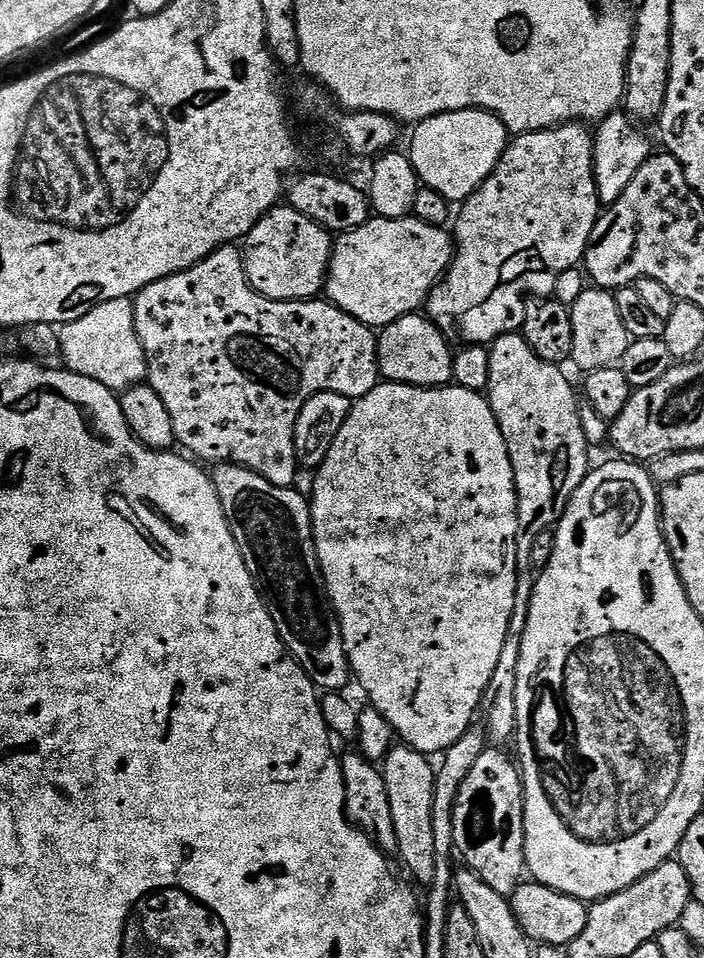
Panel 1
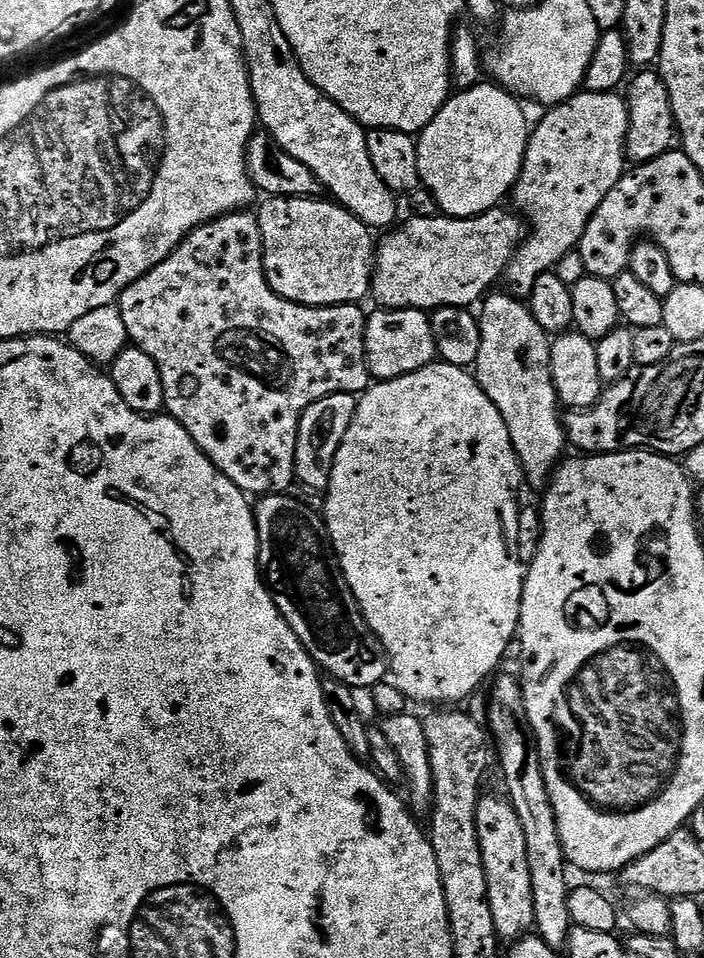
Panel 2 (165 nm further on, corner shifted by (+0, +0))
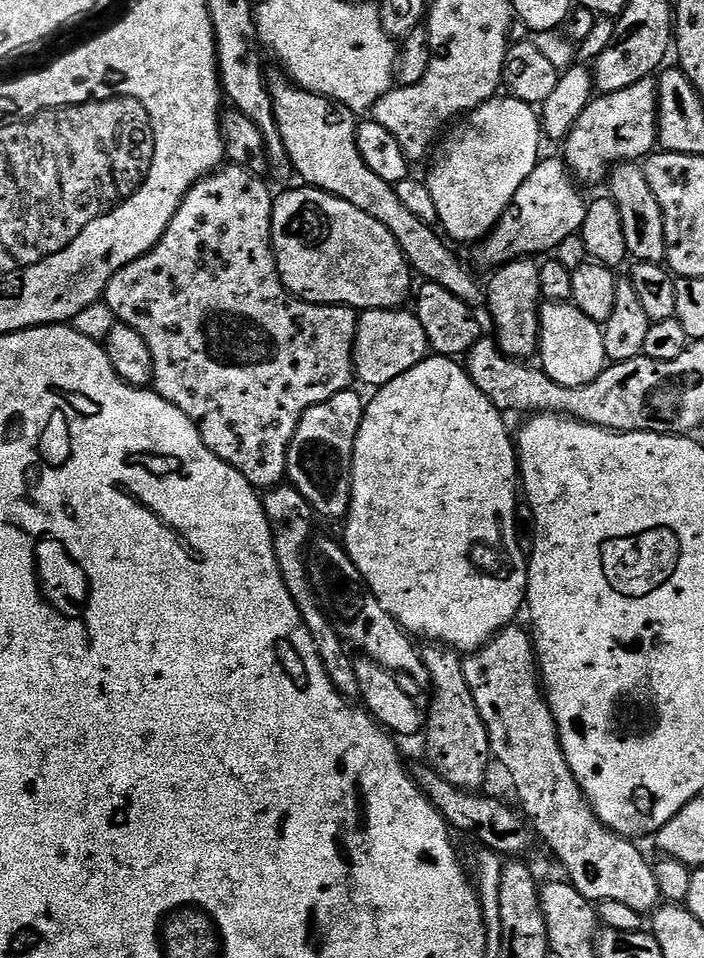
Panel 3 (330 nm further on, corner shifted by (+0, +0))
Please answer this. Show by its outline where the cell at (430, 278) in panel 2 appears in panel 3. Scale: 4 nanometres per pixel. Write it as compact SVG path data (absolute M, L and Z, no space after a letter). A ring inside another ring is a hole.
M541 159L534 174L530 174L530 178L518 186L518 194L514 194L510 206L495 228L479 241L475 249L477 258L489 264L489 269L495 270L515 260L540 258L555 253L557 246L566 242L566 238L577 235L586 222L588 204L579 190L577 181L570 175L563 159Z

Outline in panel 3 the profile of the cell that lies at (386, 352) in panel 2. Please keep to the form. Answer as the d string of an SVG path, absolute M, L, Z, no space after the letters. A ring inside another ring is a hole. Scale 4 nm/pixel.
M369 308L359 313L356 322L356 341L352 351L352 366L355 379L359 383L361 380L362 383L369 384L372 390L379 390L385 384L394 382L394 378L406 374L429 355L430 349L422 323L420 323L415 311L404 311L400 308Z

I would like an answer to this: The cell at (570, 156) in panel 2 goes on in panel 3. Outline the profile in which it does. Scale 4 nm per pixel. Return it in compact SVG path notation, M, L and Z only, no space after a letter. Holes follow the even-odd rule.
M649 78L638 82L634 86L626 86L626 90L605 92L591 99L589 104L585 106L585 109L582 110L581 116L578 118L576 124L569 130L568 135L562 141L562 147L564 147L562 159L567 164L569 173L581 185L603 185L616 165L636 162L641 158L647 158L653 155L657 144L656 80Z

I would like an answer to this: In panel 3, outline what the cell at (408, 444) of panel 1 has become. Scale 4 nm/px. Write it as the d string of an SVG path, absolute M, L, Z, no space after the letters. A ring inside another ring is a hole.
M429 355L418 366L414 366L406 374L394 378L394 382L385 384L375 393L373 400L369 399L364 405L364 417L358 430L358 438L354 442L352 455L352 501L348 507L348 515L343 521L344 540L342 547L354 566L362 574L368 589L376 595L376 601L386 609L389 616L393 616L400 623L400 627L413 638L424 642L443 644L461 654L471 654L482 645L488 643L496 633L509 627L516 615L521 615L522 605L528 595L528 561L526 552L520 549L516 541L516 492L518 496L518 448L508 437L508 428L504 425L505 417L474 386L467 371L460 368L455 359ZM475 544L489 544L498 555L504 559L504 569L497 576L483 576L472 569L468 555Z

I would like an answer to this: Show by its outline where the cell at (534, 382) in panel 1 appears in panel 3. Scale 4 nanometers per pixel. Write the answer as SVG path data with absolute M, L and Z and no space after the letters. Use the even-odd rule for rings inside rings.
M532 258L515 260L500 265L491 275L492 281L486 284L486 309L496 327L494 339L504 355L527 361L537 355L540 346L540 264Z

